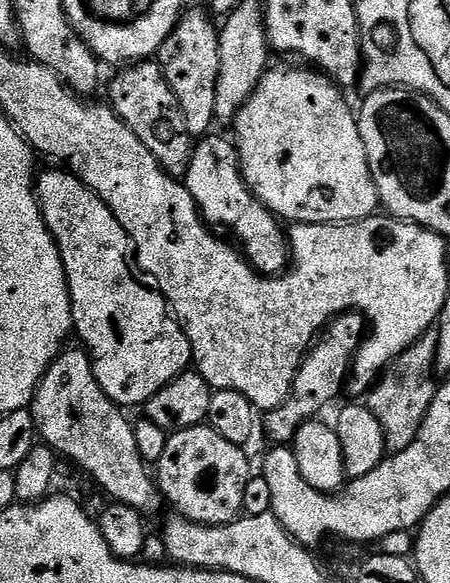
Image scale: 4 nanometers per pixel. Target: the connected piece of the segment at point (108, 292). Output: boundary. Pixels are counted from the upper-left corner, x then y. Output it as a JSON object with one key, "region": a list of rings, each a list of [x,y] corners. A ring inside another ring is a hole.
{"region":[[[64,169],[55,170],[45,175],[43,172],[35,180],[34,186],[36,197],[40,200],[40,214],[56,239],[66,269],[75,334],[80,334],[81,341],[85,343],[83,346],[91,360],[97,383],[113,402],[121,407],[147,404],[166,384],[191,366],[192,346],[188,335],[177,323],[164,296],[147,282],[144,284],[136,280],[132,240],[108,204],[103,203],[75,175]]]}

